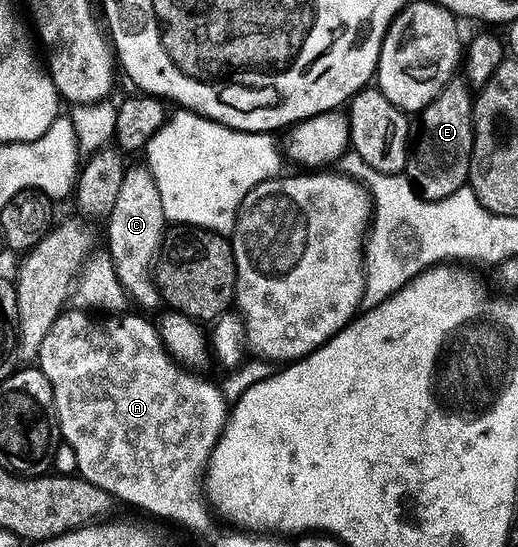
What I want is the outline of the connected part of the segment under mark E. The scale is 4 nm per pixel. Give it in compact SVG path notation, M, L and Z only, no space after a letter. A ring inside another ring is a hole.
M466 78L452 79L449 86L424 109L421 119L423 136L419 139L419 148L416 146L413 151L413 166L409 171L409 179L425 201L445 201L461 188L468 186L471 177L471 158L475 152L475 99Z

